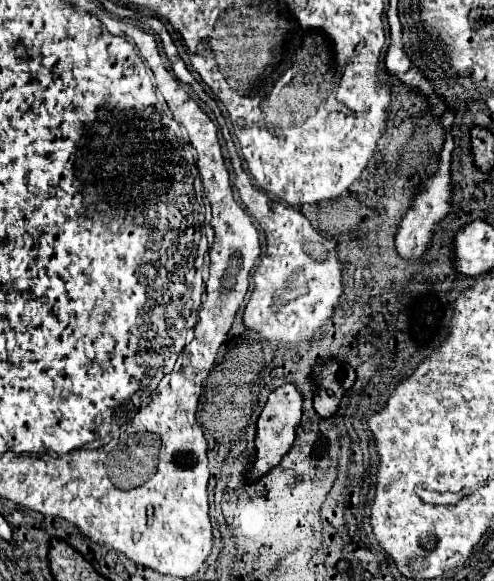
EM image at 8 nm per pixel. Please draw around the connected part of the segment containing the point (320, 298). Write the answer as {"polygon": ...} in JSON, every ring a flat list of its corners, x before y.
{"polygon":[[218,120,230,150,232,166,236,172,236,188,240,200,246,204,248,212,256,218,260,229,266,236,266,254,260,260,254,274,254,292,244,310,244,326,250,332,266,338,274,348,292,346,304,340,310,340,312,334,324,326,324,322,332,316,334,306,342,294,342,266,338,262,336,248,324,236,320,236,304,214,296,208,274,202,266,196,266,192,258,190,248,174,242,170,240,156,234,152,234,142,228,134,224,120]]}

